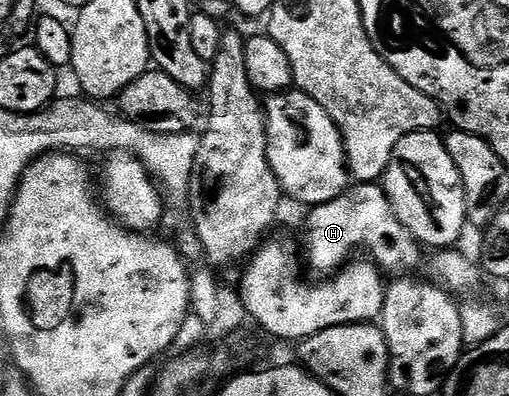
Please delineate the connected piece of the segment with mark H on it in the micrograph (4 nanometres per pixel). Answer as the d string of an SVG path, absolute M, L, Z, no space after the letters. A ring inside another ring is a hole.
M357 182L350 185L339 198L314 205L301 230L301 244L307 253L306 265L321 276L329 276L345 266L354 255L353 250L365 248L368 259L386 273L407 274L417 270L423 258L422 245L406 230L394 214L382 185Z

